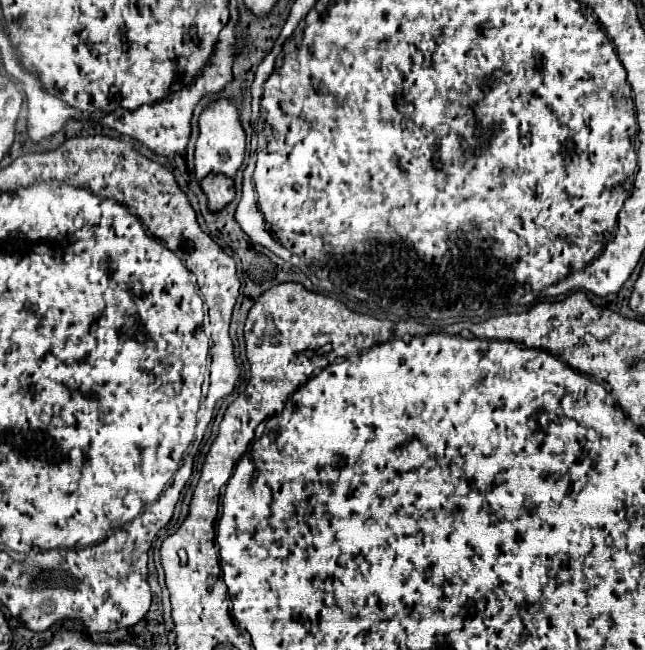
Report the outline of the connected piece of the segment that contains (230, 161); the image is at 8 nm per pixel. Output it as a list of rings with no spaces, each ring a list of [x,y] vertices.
[[[217,101],[199,117],[199,139],[195,147],[195,181],[201,183],[205,175],[235,177],[245,157],[245,131],[239,123],[239,111],[229,101]]]

